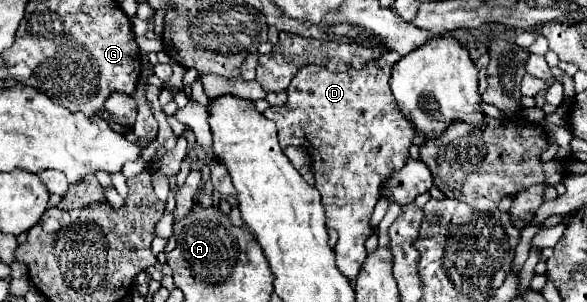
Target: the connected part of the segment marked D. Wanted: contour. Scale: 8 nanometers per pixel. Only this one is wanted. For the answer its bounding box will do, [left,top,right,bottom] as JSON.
[262,53,416,281]

